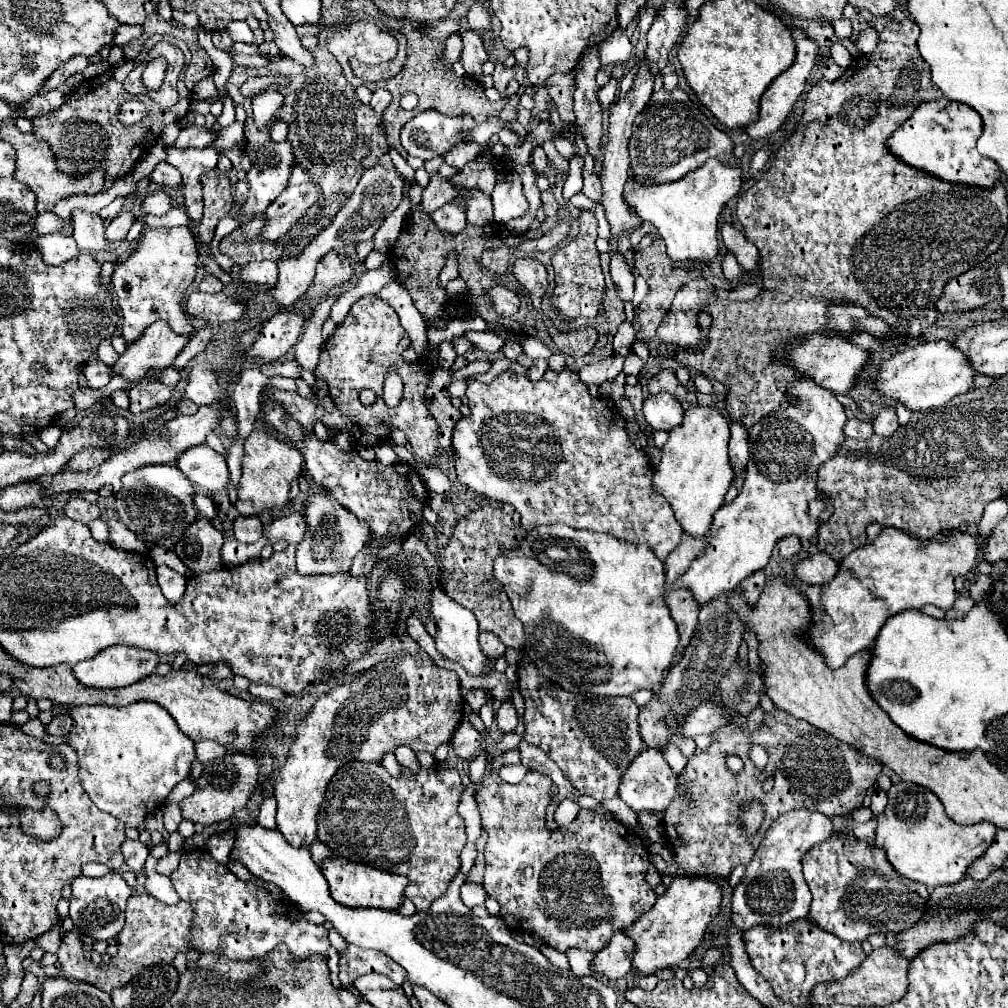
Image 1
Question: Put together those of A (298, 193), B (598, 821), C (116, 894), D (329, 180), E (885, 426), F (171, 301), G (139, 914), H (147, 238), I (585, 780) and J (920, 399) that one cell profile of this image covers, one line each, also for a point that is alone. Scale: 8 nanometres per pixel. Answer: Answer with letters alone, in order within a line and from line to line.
A
B
C
D
E
F H
G
I
J

